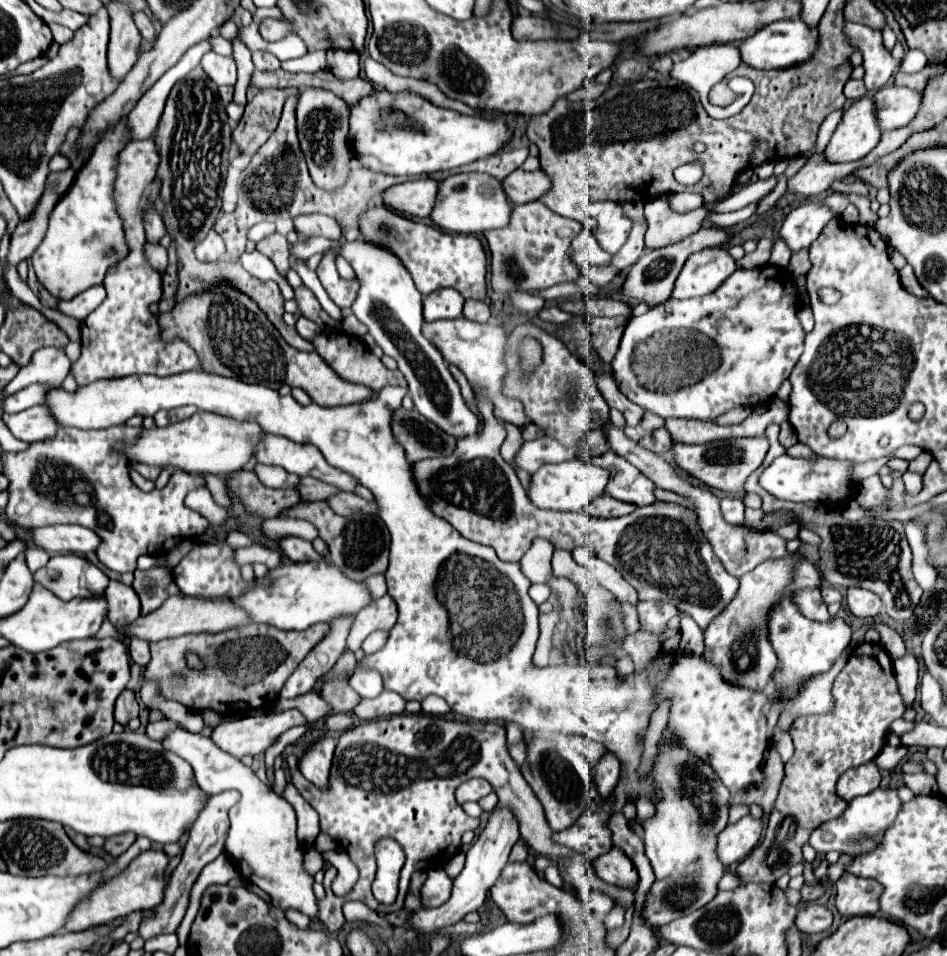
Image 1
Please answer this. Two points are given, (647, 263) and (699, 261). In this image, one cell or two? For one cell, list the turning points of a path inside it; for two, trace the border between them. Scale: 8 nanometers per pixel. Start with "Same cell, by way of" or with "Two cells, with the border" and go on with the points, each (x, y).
Two cells, with the border (671, 297), (676, 280), (684, 267), (685, 261), (694, 252), (707, 247), (724, 247)

